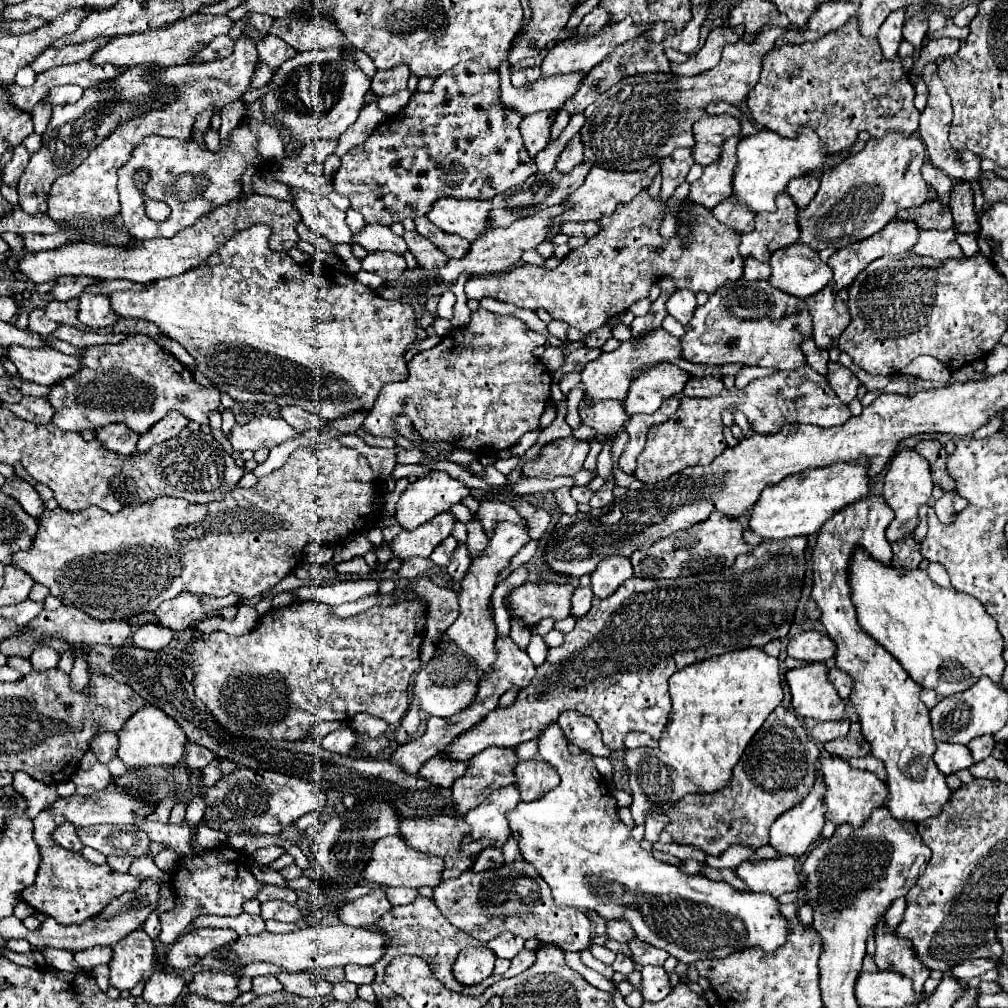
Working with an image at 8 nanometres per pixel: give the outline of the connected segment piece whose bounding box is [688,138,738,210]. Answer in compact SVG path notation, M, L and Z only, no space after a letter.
M738 138L726 140L726 144L722 146L720 162L706 166L702 178L690 184L690 194L688 194L690 206L704 206L712 210L732 194L732 180L734 180L734 168L736 168L736 144L738 144Z

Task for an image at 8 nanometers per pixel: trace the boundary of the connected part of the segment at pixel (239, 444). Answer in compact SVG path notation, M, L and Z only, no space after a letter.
M258 416L254 422L246 426L234 426L230 434L230 444L236 452L244 450L260 450L260 448L274 448L286 440L292 440L300 436L294 426L286 424L282 418L270 418L270 416Z

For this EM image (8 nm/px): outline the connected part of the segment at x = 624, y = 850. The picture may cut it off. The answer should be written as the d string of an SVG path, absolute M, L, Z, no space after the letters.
M558 724L548 726L540 740L552 740L554 768L562 782L536 802L520 802L508 812L508 822L524 860L534 864L552 888L556 906L596 912L604 920L626 920L636 938L666 950L682 964L724 958L758 944L774 952L784 944L788 922L780 916L772 896L736 892L726 882L684 876L680 868L658 862L620 822L616 800L598 774L594 756L570 754Z

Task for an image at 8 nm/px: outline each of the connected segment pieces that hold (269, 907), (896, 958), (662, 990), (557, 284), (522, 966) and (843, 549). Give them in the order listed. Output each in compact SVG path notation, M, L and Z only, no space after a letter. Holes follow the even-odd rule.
M268 900L260 904L260 916L264 920L278 920L278 922L300 922L304 912L288 902L282 900Z
M886 918L876 924L876 954L878 970L894 970L914 982L916 992L922 990L930 970L920 962L910 940L900 940L896 930L886 930Z
M644 966L642 970L642 988L640 994L644 996L644 1000L648 1002L660 1002L664 1000L664 996L670 994L670 982L668 982L668 974L664 968L660 966Z
M642 192L632 200L632 204L622 204L620 210L616 210L616 216L608 216L608 220L602 220L602 230L598 236L590 238L584 248L572 250L562 264L558 264L554 270L545 270L544 267L524 264L516 266L510 272L494 274L494 276L478 276L470 278L466 282L466 296L470 300L482 300L482 298L494 298L506 304L514 304L518 308L526 310L538 310L544 308L554 320L562 320L568 326L578 328L582 334L590 334L592 330L604 326L612 316L618 316L626 312L636 300L646 298L650 292L650 286L664 278L672 276L676 282L676 288L688 288L692 292L716 292L716 288L736 282L742 278L744 270L744 258L738 252L740 246L740 232L736 232L730 226L720 224L710 212L704 212L704 208L696 208L696 232L692 232L692 240L688 244L680 244L680 240L662 238L658 234L662 218L658 218L662 200L652 200L648 192Z
M522 950L514 960L512 960L512 966L508 968L508 972L506 974L502 974L502 976L490 976L488 980L502 980L502 978L512 978L512 976L516 976L516 974L520 974L520 972L524 972L526 968L530 968L532 964L534 964L534 960L536 960L536 954L534 952L530 952L530 950Z
M866 496L864 500L850 504L848 508L836 512L836 516L822 526L818 540L816 540L816 548L814 548L814 556L812 556L812 562L814 562L812 600L818 604L818 608L822 612L822 624L826 628L828 636L838 644L838 654L836 654L838 668L844 670L846 674L850 674L854 680L854 692L852 692L850 702L856 708L856 714L858 714L858 720L862 726L862 736L864 736L864 740L870 742L872 756L876 756L884 762L884 768L888 774L888 802L886 802L886 806L894 814L896 820L922 822L926 818L938 816L942 806L950 798L950 788L946 786L946 776L936 768L936 764L932 760L932 754L936 750L936 742L932 738L932 726L928 724L928 708L920 700L922 686L918 682L914 682L908 676L908 672L904 672L900 662L890 652L886 652L872 636L868 636L860 628L860 624L856 620L856 608L852 602L852 590L848 586L850 560L858 548L866 550L874 560L878 560L882 564L890 564L892 548L890 548L886 534L884 534L890 522L892 522L892 510L882 500L882 496ZM900 772L910 772L910 774L906 774L906 778L902 778Z

